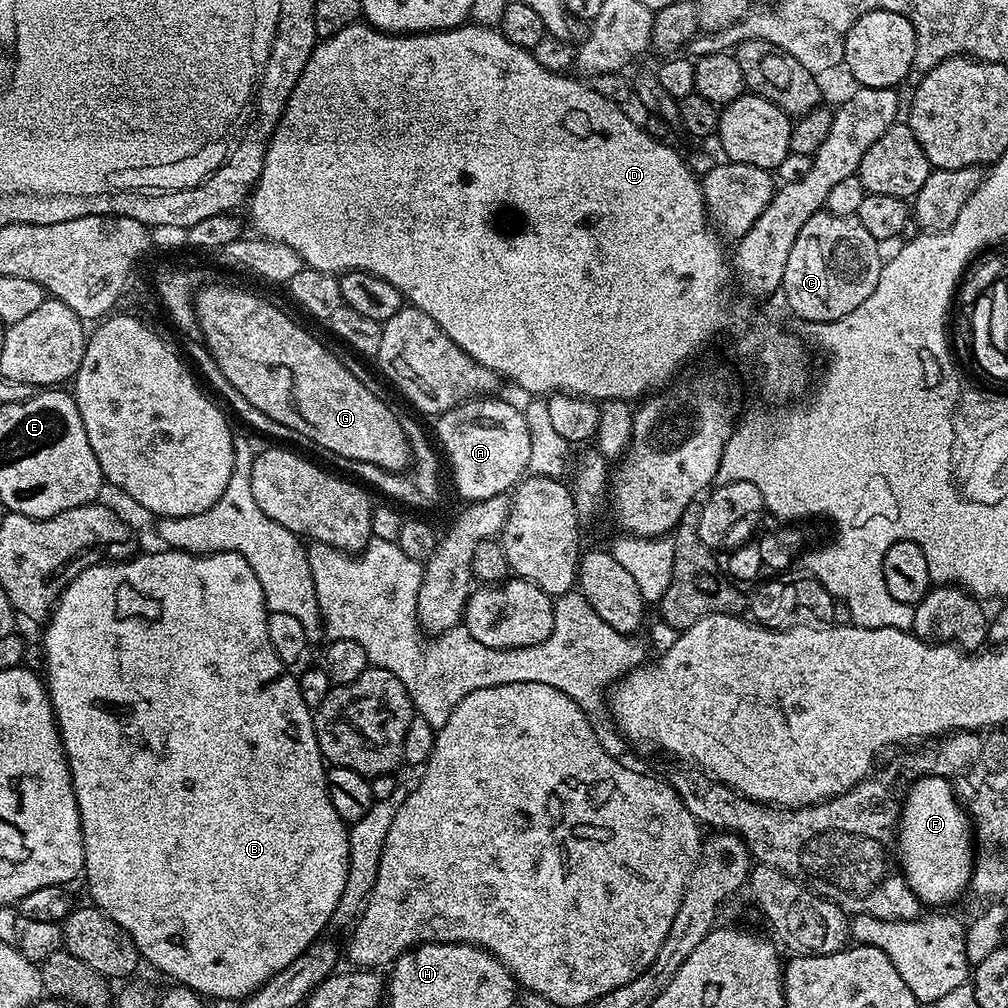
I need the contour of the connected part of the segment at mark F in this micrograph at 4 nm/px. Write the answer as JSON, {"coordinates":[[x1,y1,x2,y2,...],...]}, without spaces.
{"coordinates":[[923,776,912,783,898,818,896,846,901,871,912,892,925,905,944,904,971,883,975,867,972,820,946,779]]}

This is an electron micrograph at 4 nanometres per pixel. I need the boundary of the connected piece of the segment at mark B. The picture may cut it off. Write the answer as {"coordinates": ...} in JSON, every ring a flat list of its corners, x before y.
{"coordinates":[[163,550,164,552,152,552,149,556,133,555,131,558,119,562,101,562,92,568,82,570,64,588,47,617,46,625,48,629,44,632,42,647,44,649,44,663,46,665,46,687,48,697,52,703,52,709,56,712,56,724,60,727,60,740,64,743,64,753,70,766,72,775,72,785,74,794,78,802,80,811,80,825,84,835,84,871,83,879,88,879,88,896,93,905,101,912,107,914,130,938,134,938,134,946,140,951,141,957,148,960,160,972,165,972,168,976,173,976,177,985,189,988,197,992,199,996,212,1000,236,1000,243,1001,245,996,252,995,253,992,266,983,274,974,286,970,294,958,298,958,306,952,314,941,321,939,324,927,332,924,332,915,338,906,338,898,342,898,342,890,346,886,348,877,348,829,344,819,334,810,334,802,330,802,328,793,328,774,326,771,326,761,320,753,318,738,316,737,316,727,312,721,313,709,302,702,300,693,300,681,295,675,291,676,289,665,283,664,274,654,274,646,270,646,270,634,266,630,268,625,269,610,266,606,266,598,262,590,262,582,258,582,258,574,250,570,250,562,242,558,237,552,210,552,207,554,193,554,191,552,177,552,175,550]]}

